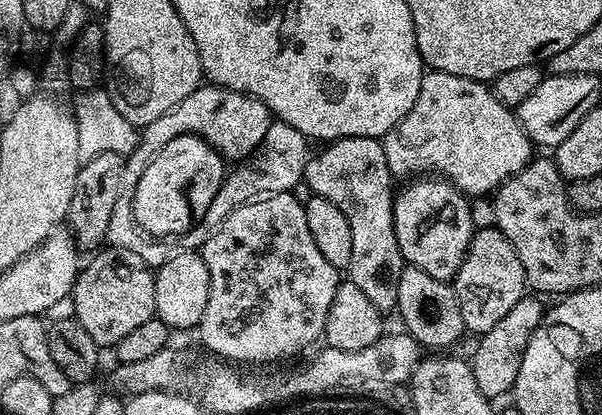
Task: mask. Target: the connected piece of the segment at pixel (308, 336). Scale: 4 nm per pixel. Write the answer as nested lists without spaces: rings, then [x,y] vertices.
[[[276,192],[273,196],[262,196],[251,200],[248,204],[238,206],[227,218],[220,223],[206,238],[204,247],[199,249],[200,257],[206,262],[206,270],[210,270],[210,298],[206,302],[206,310],[202,310],[202,318],[198,325],[200,340],[216,356],[225,356],[225,361],[242,360],[243,365],[264,364],[267,360],[276,360],[282,356],[290,356],[302,348],[308,348],[315,340],[319,341],[324,334],[326,314],[330,310],[330,302],[334,302],[334,294],[342,283],[341,273],[322,256],[310,229],[306,224],[306,210],[291,192]]]

